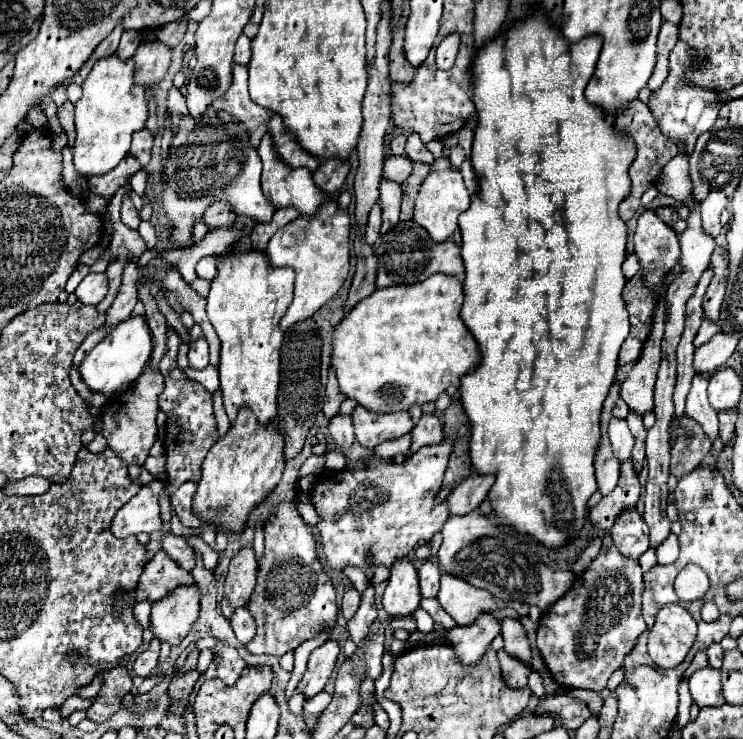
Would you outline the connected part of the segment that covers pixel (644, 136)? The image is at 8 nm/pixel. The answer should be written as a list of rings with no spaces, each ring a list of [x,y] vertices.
[[[641,101],[631,103],[631,107],[627,107],[627,111],[619,111],[619,115],[615,115],[615,127],[619,131],[627,131],[637,145],[637,159],[633,161],[633,165],[629,169],[633,189],[631,189],[631,195],[619,205],[621,219],[629,221],[641,209],[643,193],[657,181],[659,171],[663,171],[663,167],[677,155],[677,147],[675,147],[675,143],[671,143],[671,139],[665,139],[665,135],[659,131],[659,125],[655,123],[655,117],[651,115],[651,109]]]

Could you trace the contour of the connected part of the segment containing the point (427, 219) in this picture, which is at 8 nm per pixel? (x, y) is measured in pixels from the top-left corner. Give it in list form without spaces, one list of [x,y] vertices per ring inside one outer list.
[[[439,157],[439,159],[435,159],[429,175],[421,183],[419,195],[415,199],[413,221],[419,223],[423,229],[427,229],[427,233],[431,235],[433,241],[447,241],[453,235],[453,231],[457,229],[457,217],[469,209],[469,203],[471,203],[471,197],[463,183],[461,173],[451,167],[447,157]]]

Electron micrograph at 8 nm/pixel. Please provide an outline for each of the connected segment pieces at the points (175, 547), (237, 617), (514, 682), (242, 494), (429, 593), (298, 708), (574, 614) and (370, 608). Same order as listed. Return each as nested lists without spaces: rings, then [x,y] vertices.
[[[167,533],[163,535],[163,543],[161,543],[161,549],[167,551],[181,567],[185,567],[187,571],[191,571],[195,567],[195,549],[183,539],[183,537],[177,537],[173,533]]]
[[[239,607],[235,609],[235,613],[229,617],[231,621],[231,627],[239,639],[239,643],[249,643],[251,637],[255,635],[255,619],[251,617],[249,609],[247,607]]]
[[[503,649],[497,655],[501,661],[501,671],[503,671],[505,683],[513,689],[525,687],[531,667],[527,667],[527,663],[519,663],[519,659],[511,659],[511,655],[507,655],[507,651],[503,651]]]
[[[243,407],[229,431],[219,437],[219,441],[203,459],[201,481],[197,483],[197,493],[193,499],[195,515],[207,523],[225,517],[225,529],[243,531],[249,513],[275,489],[283,475],[283,445],[285,439],[277,427],[277,421],[271,421],[269,427],[263,427],[255,415]]]
[[[427,559],[419,567],[419,583],[421,583],[421,595],[423,597],[437,597],[439,593],[439,563]]]
[[[296,688],[293,695],[291,695],[291,699],[289,699],[289,709],[291,709],[297,717],[301,717],[301,715],[303,715],[304,700],[304,695]]]
[[[613,545],[611,549],[601,549],[597,559],[593,559],[593,563],[581,575],[577,575],[571,591],[567,591],[567,595],[563,595],[559,603],[553,603],[553,607],[549,607],[543,613],[535,643],[559,687],[589,691],[605,689],[609,675],[623,665],[625,655],[633,649],[637,637],[647,629],[645,619],[641,615],[641,591],[643,573],[639,561],[623,557],[619,549]]]
[[[369,581],[369,587],[365,589],[363,593],[363,599],[361,599],[361,605],[357,609],[357,613],[353,615],[353,619],[347,623],[347,631],[349,631],[349,637],[361,645],[363,639],[367,637],[367,631],[371,627],[371,623],[377,619],[377,609],[375,609],[375,587],[373,583]]]

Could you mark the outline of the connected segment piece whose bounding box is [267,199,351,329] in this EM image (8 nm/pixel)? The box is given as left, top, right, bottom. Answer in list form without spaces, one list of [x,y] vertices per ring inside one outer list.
[[[327,199],[315,215],[297,217],[289,225],[281,227],[267,245],[269,261],[277,267],[295,269],[295,295],[287,313],[281,317],[281,327],[289,329],[293,323],[313,317],[345,283],[349,273],[349,233],[351,219],[347,211],[343,211],[337,201]]]

